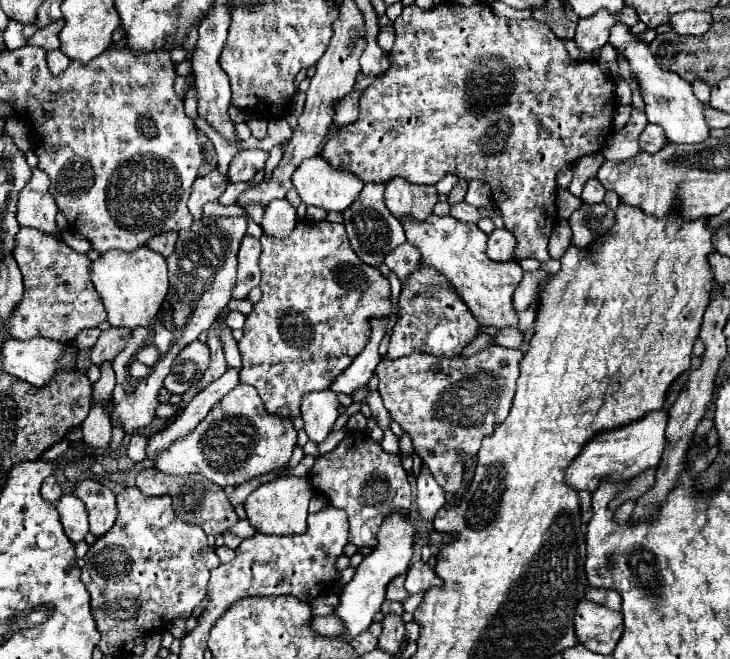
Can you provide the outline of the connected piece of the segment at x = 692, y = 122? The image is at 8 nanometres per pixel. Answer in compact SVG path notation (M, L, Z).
M616 25L612 29L610 43L624 53L630 65L630 71L634 71L642 83L642 89L644 89L642 97L646 103L648 121L654 125L660 125L670 143L704 143L710 137L710 127L704 121L704 105L694 97L692 85L684 81L680 75L660 69L650 47L644 41L636 39L636 35L632 35L628 27Z

